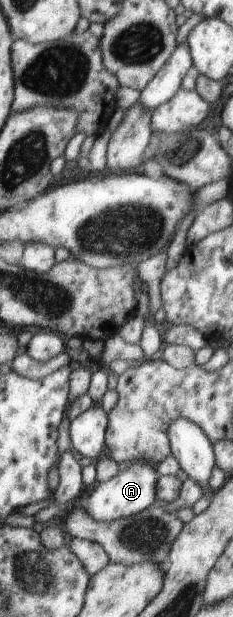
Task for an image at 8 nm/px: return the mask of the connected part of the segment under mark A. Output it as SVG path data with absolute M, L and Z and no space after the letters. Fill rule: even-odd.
M132 461L128 468L98 484L83 501L83 508L98 522L114 522L121 517L134 516L154 503L159 478L157 468L152 462Z

